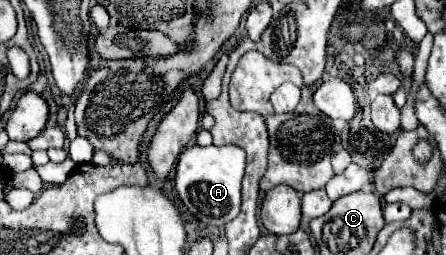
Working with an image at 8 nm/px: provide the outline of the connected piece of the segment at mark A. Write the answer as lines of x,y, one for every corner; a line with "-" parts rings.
235,144
223,146
187,146
177,162
175,188
185,208
201,222
223,228
239,214
241,204
241,180
245,174
245,152

